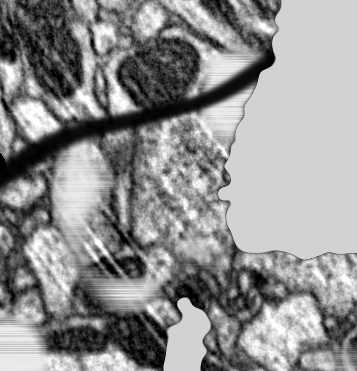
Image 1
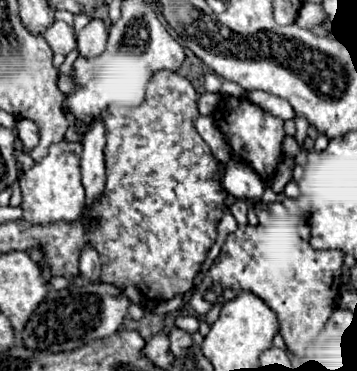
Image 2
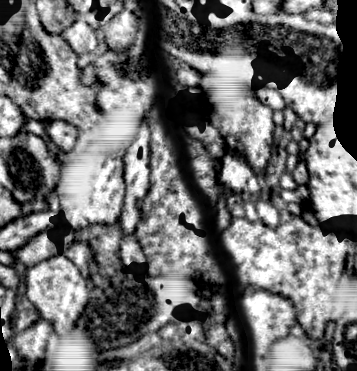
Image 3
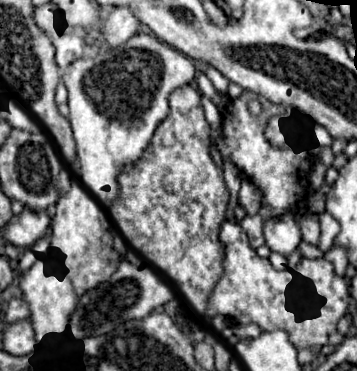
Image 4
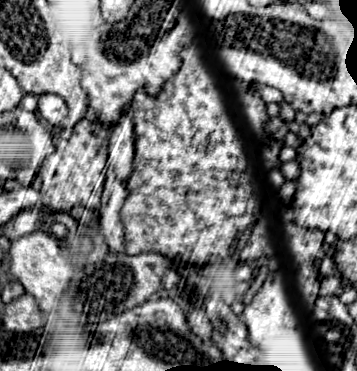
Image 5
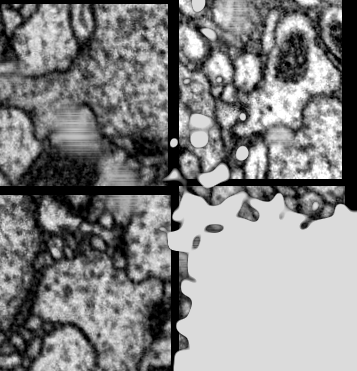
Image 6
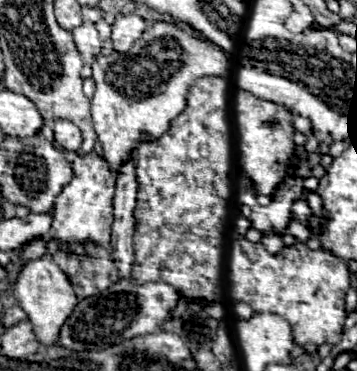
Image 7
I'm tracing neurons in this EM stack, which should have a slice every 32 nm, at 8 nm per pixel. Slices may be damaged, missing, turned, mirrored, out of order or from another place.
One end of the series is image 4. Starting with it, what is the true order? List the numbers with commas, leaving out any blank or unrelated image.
4, 1, 7, 5, 3, 2, 6

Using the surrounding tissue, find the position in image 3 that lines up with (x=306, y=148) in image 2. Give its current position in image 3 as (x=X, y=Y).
(x=293, y=136)

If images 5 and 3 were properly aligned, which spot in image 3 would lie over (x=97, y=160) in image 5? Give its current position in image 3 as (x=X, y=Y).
(x=114, y=182)

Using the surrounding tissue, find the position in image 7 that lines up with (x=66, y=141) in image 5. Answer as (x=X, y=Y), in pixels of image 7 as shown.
(x=78, y=169)

